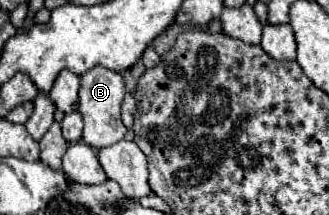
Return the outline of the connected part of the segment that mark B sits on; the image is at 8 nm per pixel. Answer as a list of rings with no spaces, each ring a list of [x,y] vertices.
[[[94,67],[90,71],[86,71],[82,77],[80,77],[80,103],[78,103],[78,111],[82,113],[84,117],[84,135],[82,139],[96,147],[96,149],[102,149],[102,147],[108,147],[108,145],[114,145],[118,143],[124,133],[128,131],[120,119],[120,105],[122,105],[122,99],[124,99],[124,81],[122,81],[122,75],[116,73],[116,71],[110,71],[106,67]]]

